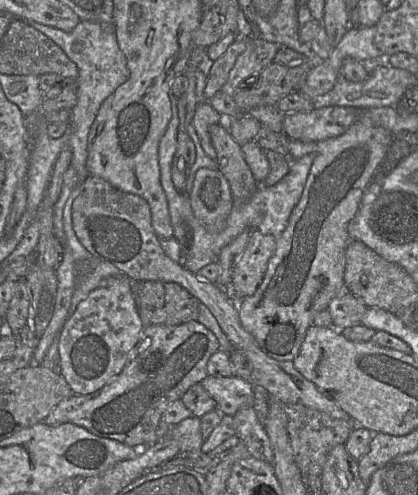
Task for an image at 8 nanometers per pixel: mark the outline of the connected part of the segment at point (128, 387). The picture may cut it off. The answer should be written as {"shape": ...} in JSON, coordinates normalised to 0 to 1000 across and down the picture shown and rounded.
{"shape":[[[471,646],[416,659],[347,659],[278,762],[220,796],[151,806],[103,853],[117,861],[172,855],[323,905],[366,899],[404,883],[411,865],[388,844],[392,824],[498,760],[495,731],[522,707],[517,679]]]}

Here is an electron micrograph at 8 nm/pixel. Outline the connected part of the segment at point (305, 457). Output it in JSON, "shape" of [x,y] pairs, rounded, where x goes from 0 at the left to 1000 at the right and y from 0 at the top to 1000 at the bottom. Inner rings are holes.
{"shape":[[[682,816],[687,871],[706,931],[730,962],[766,966],[773,941],[789,911],[823,897],[849,859],[840,846],[806,846],[785,836],[718,816]]]}

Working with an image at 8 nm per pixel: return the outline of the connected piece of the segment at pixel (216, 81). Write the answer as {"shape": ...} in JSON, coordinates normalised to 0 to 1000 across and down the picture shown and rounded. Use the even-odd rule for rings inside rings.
{"shape":[[[596,79],[555,87],[541,105],[510,123],[510,131],[495,152],[495,168],[486,188],[486,204],[502,202],[526,184],[543,166],[548,147],[557,137],[567,115],[586,101]]]}

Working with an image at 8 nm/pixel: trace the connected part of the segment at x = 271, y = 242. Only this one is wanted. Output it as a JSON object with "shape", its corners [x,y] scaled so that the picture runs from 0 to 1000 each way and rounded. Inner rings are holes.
{"shape":[[[605,465],[591,495],[560,537],[553,576],[541,590],[553,604],[572,612],[600,598],[622,576],[641,527],[658,507],[660,481]]]}

